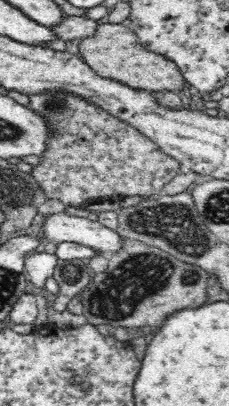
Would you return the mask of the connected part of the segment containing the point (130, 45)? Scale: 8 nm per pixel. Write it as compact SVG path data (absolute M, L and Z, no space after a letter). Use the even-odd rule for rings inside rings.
M122 23L98 24L93 36L80 39L78 51L78 56L83 62L88 64L88 67L92 67L101 78L120 82L132 89L177 92L185 83L180 69L174 62L143 48L137 41L136 34L126 26L122 26Z

